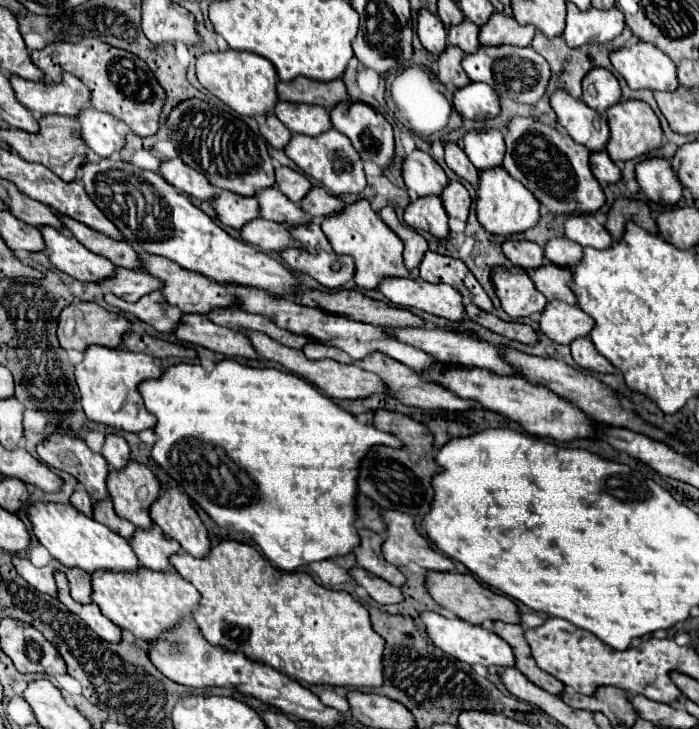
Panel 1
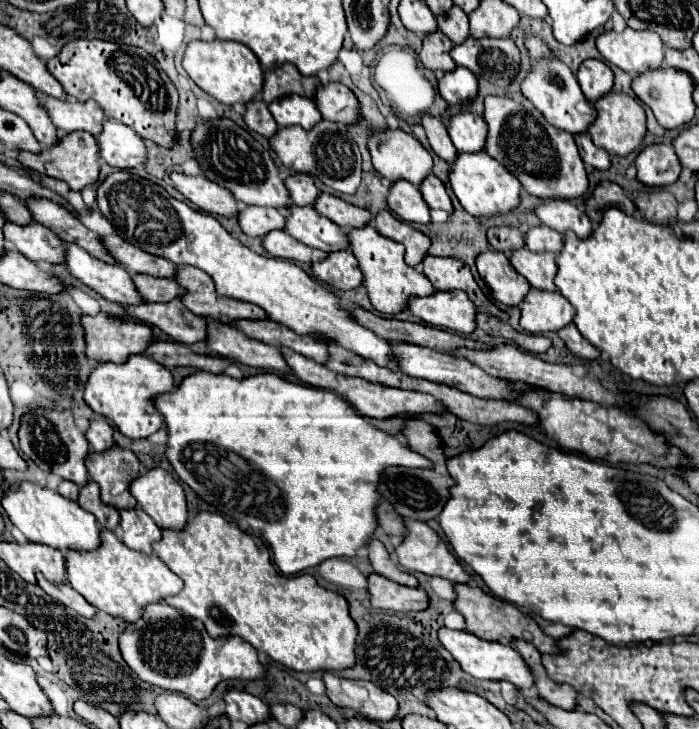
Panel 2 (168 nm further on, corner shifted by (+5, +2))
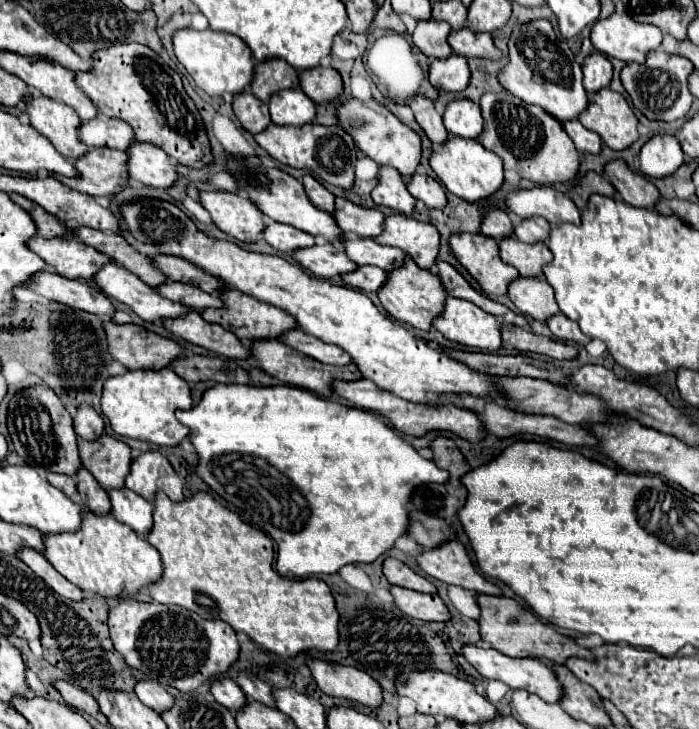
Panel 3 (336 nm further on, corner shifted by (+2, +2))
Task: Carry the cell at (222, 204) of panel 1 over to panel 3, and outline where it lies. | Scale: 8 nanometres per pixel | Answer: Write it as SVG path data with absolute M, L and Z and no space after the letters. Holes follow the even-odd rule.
M269 223L269 227L263 231L265 241L277 249L279 253L293 253L297 249L305 249L315 245L313 235L303 233L291 225L283 225L283 223Z

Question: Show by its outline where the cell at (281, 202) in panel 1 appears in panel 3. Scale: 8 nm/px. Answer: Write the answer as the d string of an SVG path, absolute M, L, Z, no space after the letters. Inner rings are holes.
M355 235L353 239L345 237L341 245L357 265L375 265L385 271L403 267L405 257L407 257L399 247L385 247L385 245L375 243L373 239L361 239Z

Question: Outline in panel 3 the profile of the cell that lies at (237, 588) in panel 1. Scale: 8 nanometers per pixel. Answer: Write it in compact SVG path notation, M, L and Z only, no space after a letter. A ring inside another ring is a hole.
M199 491L181 503L159 493L153 501L153 527L147 541L159 551L163 575L149 587L157 603L179 605L207 619L221 619L265 649L295 657L311 647L333 651L339 641L339 615L321 579L285 579L273 568L272 539Z

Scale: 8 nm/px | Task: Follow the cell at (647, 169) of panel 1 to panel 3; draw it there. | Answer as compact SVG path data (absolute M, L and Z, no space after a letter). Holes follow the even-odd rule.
M655 135L641 147L641 173L647 177L673 175L683 163L683 151L673 135Z

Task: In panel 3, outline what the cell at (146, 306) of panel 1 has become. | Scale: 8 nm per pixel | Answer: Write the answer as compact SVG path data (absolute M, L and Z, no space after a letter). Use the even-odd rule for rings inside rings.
M197 311L187 313L181 319L165 319L163 325L177 337L205 347L213 353L219 353L229 359L249 359L251 351L231 333L215 323L203 321Z

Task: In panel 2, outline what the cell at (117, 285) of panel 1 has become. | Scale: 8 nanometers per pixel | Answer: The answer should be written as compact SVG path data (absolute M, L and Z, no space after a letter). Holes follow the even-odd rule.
M136 273L134 283L144 301L172 301L182 295L182 289L174 279L156 279L152 275Z

